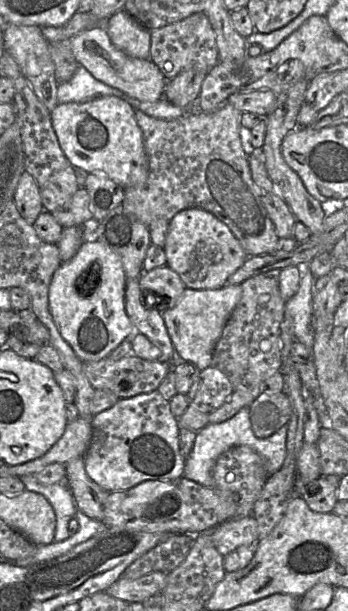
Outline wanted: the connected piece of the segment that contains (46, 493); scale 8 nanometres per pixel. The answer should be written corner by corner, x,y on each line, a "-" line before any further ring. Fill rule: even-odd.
34,475
22,476
20,479
26,490
44,496
53,507
56,515
54,542
62,542
71,537
69,522
76,516
78,507
66,483
43,485
38,482

